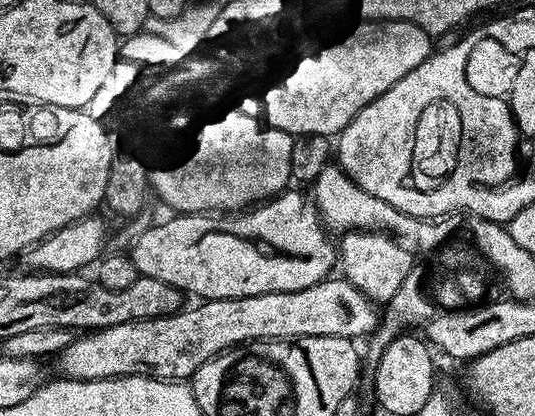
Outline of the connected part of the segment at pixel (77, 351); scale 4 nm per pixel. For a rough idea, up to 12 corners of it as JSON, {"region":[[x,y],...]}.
{"region":[[346,278],[210,298],[78,336],[70,382],[189,380],[262,340],[364,339],[378,307]]}

